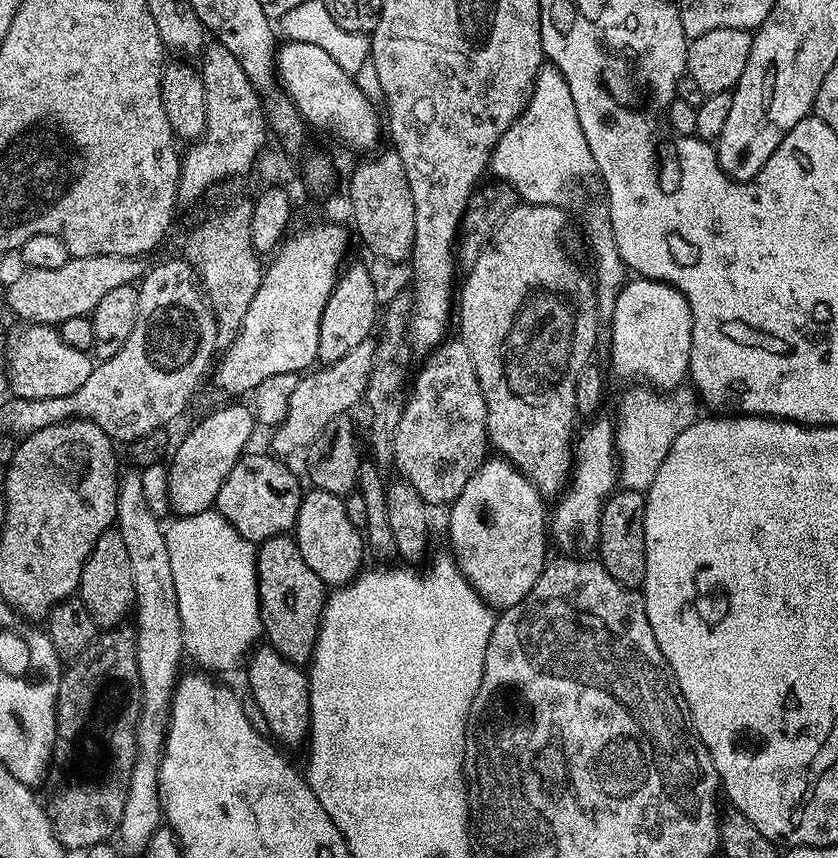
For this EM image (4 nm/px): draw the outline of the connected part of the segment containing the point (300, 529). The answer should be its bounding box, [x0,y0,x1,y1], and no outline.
[294,490,366,586]

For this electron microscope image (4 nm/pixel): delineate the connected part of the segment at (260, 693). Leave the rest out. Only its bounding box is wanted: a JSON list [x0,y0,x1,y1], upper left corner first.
[247,646,310,745]

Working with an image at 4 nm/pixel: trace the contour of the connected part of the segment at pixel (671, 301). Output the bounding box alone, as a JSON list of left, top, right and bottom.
[607,278,692,390]

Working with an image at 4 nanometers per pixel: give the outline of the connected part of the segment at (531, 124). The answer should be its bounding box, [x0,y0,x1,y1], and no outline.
[490,68,594,205]

